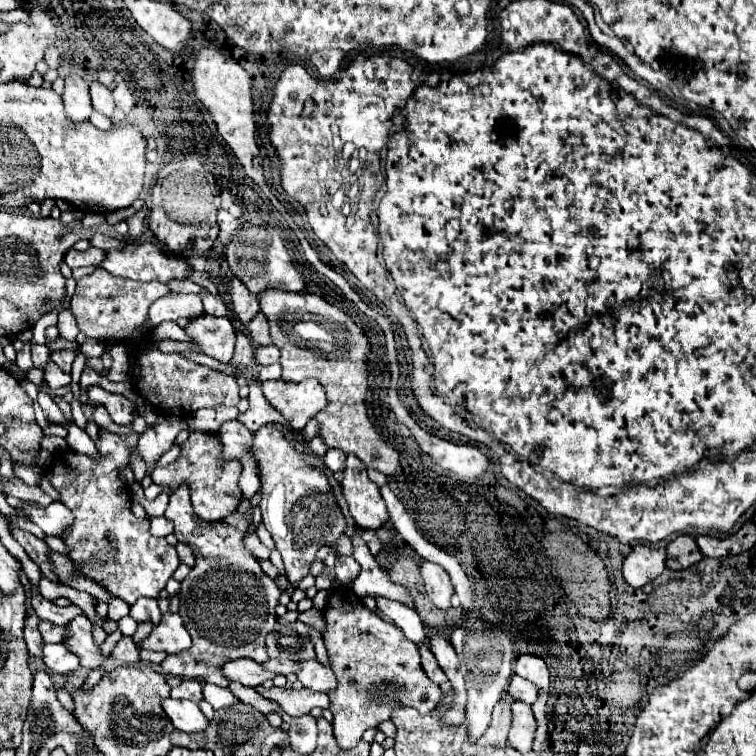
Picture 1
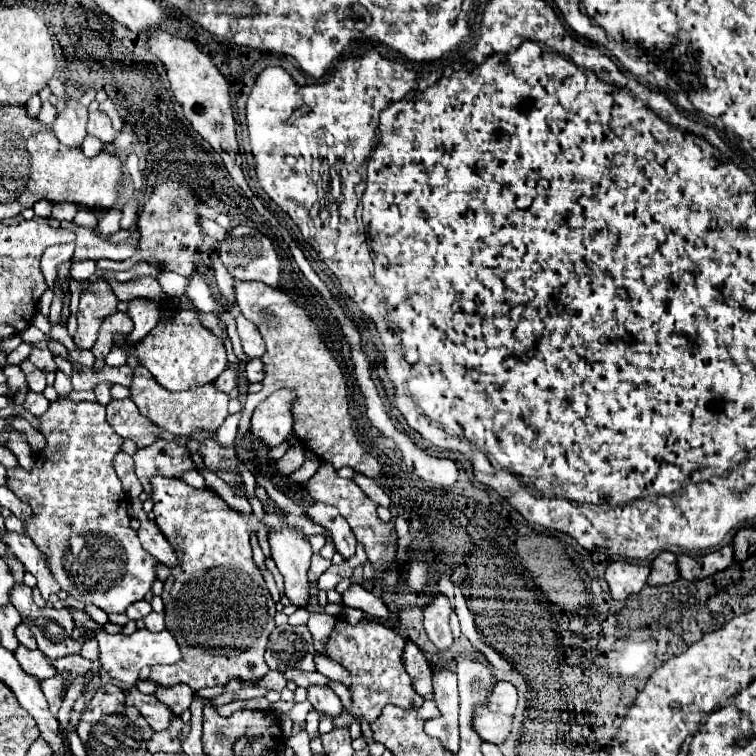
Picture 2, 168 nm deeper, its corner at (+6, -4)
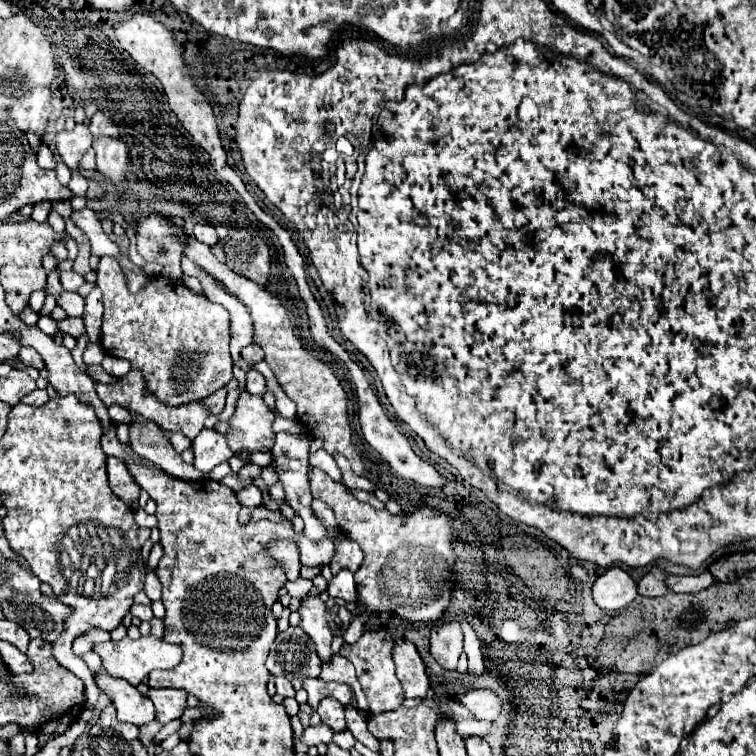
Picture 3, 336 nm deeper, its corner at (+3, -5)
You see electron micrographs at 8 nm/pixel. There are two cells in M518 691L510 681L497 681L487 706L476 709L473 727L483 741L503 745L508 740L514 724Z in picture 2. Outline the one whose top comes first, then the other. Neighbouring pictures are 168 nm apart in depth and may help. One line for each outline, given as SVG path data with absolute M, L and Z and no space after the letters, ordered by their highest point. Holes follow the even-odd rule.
M497 681L488 700L488 709L493 712L513 715L518 703L518 691L510 681Z
M480 706L473 716L473 727L483 741L493 745L503 745L508 740L514 724L514 716L493 712L488 706Z

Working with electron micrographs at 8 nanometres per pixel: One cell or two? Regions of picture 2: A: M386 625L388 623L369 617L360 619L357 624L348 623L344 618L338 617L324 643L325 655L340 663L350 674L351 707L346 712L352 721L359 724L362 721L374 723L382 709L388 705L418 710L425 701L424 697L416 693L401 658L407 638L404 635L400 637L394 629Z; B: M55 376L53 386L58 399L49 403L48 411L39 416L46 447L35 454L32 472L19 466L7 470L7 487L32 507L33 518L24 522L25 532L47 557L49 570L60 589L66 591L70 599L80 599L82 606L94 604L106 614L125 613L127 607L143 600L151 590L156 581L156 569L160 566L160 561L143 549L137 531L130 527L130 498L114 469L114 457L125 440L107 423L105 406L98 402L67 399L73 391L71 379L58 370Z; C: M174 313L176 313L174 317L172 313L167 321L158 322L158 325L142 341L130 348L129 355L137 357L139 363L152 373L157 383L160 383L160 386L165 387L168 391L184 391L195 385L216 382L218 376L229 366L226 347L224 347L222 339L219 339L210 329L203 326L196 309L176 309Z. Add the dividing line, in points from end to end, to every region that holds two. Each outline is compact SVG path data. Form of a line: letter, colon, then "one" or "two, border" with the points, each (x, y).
A: one
B: one
C: one

